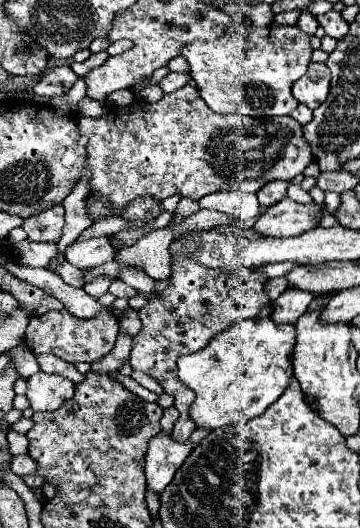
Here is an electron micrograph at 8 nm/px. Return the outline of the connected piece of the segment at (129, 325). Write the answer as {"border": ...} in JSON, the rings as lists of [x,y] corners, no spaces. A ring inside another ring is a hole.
{"border":[[[128,309],[128,313],[124,315],[124,317],[120,317],[118,319],[120,321],[120,333],[126,333],[126,335],[136,335],[140,329],[142,329],[142,323],[140,323],[140,319],[138,319],[138,313],[134,313],[134,311],[130,311]]]}

